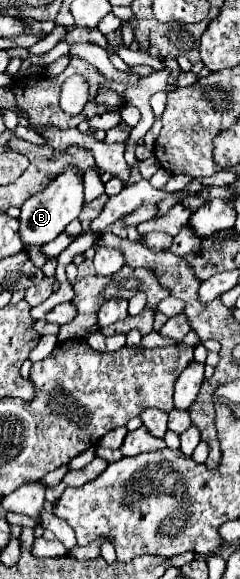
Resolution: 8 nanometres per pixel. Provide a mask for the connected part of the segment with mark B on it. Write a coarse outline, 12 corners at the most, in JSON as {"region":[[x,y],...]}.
{"region":[[67,166],[21,206],[25,244],[47,244],[81,214],[83,172]]}

